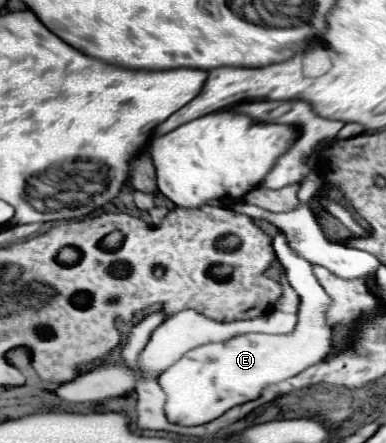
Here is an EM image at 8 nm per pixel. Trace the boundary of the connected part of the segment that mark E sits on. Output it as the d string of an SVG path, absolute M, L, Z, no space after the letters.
M291 251L289 257L285 259L285 271L287 271L287 281L289 285L297 291L301 303L299 303L299 323L295 327L293 333L289 335L239 335L233 337L225 343L213 343L213 345L205 345L199 347L191 353L187 353L187 357L183 357L179 363L175 363L173 367L169 367L163 375L161 375L161 387L167 393L167 419L171 423L177 425L187 425L187 427L195 427L195 425L205 425L215 421L217 417L225 415L229 409L243 405L247 401L257 399L265 387L269 387L271 383L279 383L285 381L301 371L305 371L311 365L317 365L321 361L325 361L325 357L333 357L333 353L337 353L339 349L339 327L327 321L327 311L331 307L331 297L325 293L325 289L319 285L317 277L313 275L313 263L307 261L305 257L301 257L299 253Z

